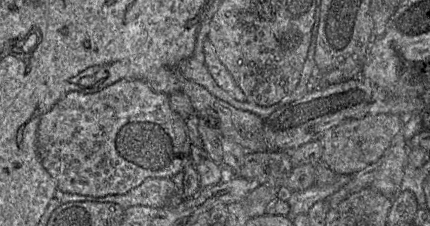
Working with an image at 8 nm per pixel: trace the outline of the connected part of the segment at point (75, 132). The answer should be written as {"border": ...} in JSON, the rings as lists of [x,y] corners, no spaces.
{"border":[[[121,79],[95,93],[72,91],[61,98],[39,123],[37,132],[37,148],[44,168],[57,184],[57,189],[65,193],[104,197],[107,195],[123,195],[140,185],[147,178],[172,178],[183,170],[184,158],[190,157],[191,142],[187,135],[185,120],[174,112],[169,103],[169,95],[155,92],[141,79]]]}

